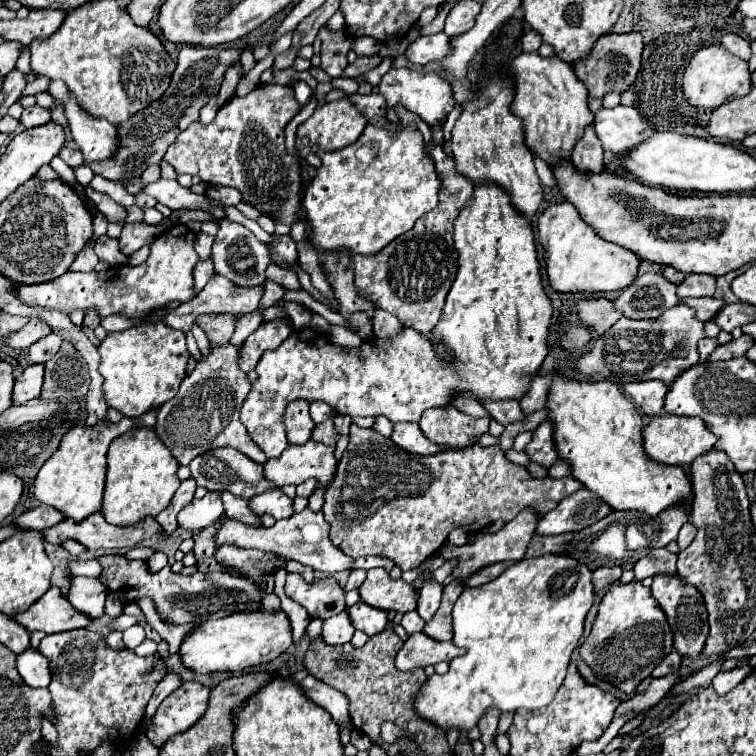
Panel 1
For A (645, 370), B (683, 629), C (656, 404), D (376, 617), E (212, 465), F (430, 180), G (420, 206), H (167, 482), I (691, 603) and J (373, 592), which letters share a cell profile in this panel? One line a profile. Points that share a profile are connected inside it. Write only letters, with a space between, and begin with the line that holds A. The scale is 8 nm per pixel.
A
B I
C
D
E
F G
H
J

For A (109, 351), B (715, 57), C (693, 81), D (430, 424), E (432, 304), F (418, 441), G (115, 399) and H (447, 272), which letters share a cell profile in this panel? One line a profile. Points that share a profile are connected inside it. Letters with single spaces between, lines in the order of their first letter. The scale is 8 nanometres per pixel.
A G
B C
D
E H
F

